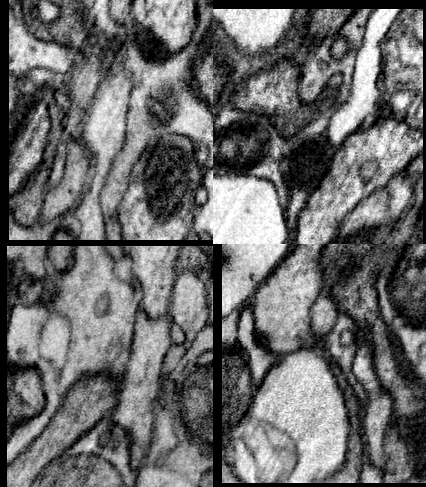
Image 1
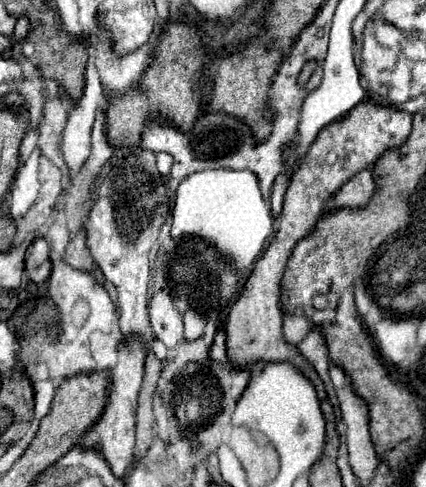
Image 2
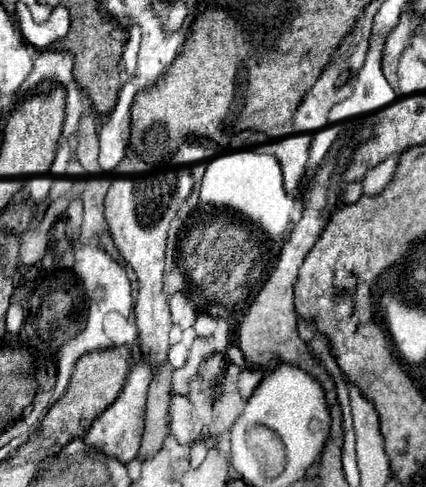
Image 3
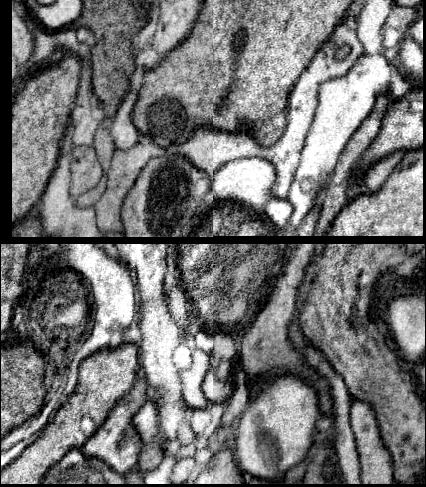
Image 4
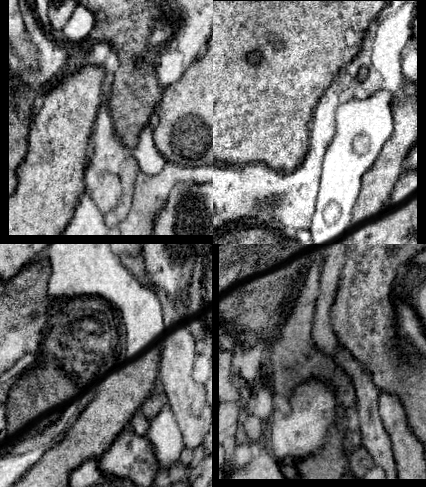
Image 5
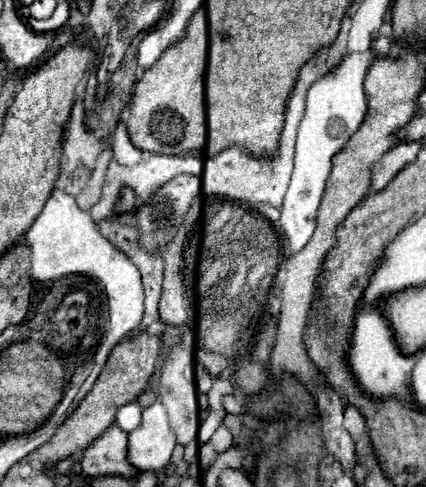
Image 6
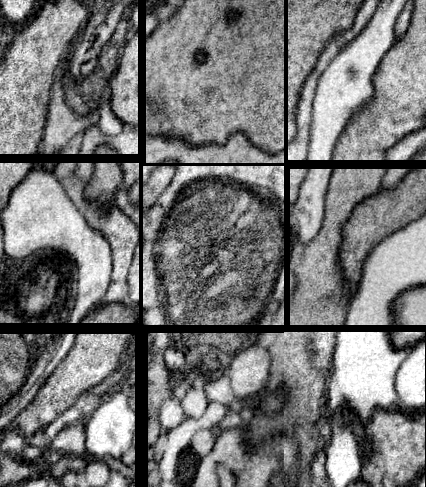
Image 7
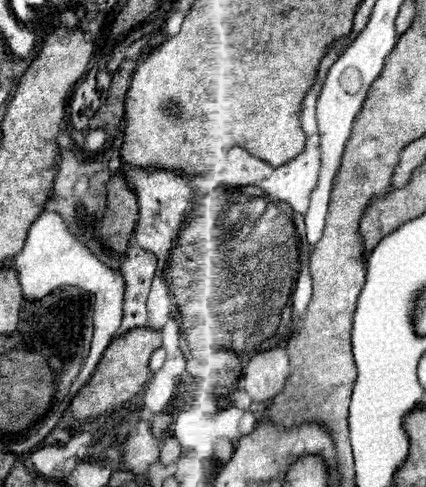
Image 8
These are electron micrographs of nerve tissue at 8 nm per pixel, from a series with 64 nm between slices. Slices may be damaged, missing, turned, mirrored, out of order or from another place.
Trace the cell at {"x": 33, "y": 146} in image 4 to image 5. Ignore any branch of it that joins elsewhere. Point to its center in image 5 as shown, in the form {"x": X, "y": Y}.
{"x": 52, "y": 184}

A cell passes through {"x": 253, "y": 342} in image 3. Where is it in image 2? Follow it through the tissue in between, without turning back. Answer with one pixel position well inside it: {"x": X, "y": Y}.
{"x": 254, "y": 333}

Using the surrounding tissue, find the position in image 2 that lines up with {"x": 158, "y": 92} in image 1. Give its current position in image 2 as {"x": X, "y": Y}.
{"x": 120, "y": 105}

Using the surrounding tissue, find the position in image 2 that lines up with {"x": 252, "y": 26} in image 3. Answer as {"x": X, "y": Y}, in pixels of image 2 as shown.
{"x": 217, "y": 20}

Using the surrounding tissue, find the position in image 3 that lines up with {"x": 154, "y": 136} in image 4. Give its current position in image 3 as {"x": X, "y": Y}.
{"x": 145, "y": 159}

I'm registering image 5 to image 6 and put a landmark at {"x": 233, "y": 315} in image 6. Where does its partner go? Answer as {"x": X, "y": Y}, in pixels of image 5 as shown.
{"x": 270, "y": 304}

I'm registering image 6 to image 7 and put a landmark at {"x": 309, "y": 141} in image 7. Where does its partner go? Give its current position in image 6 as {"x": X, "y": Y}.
{"x": 300, "y": 157}

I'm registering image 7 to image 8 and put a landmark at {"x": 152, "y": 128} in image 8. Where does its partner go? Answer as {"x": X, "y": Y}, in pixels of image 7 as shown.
{"x": 151, "y": 102}

